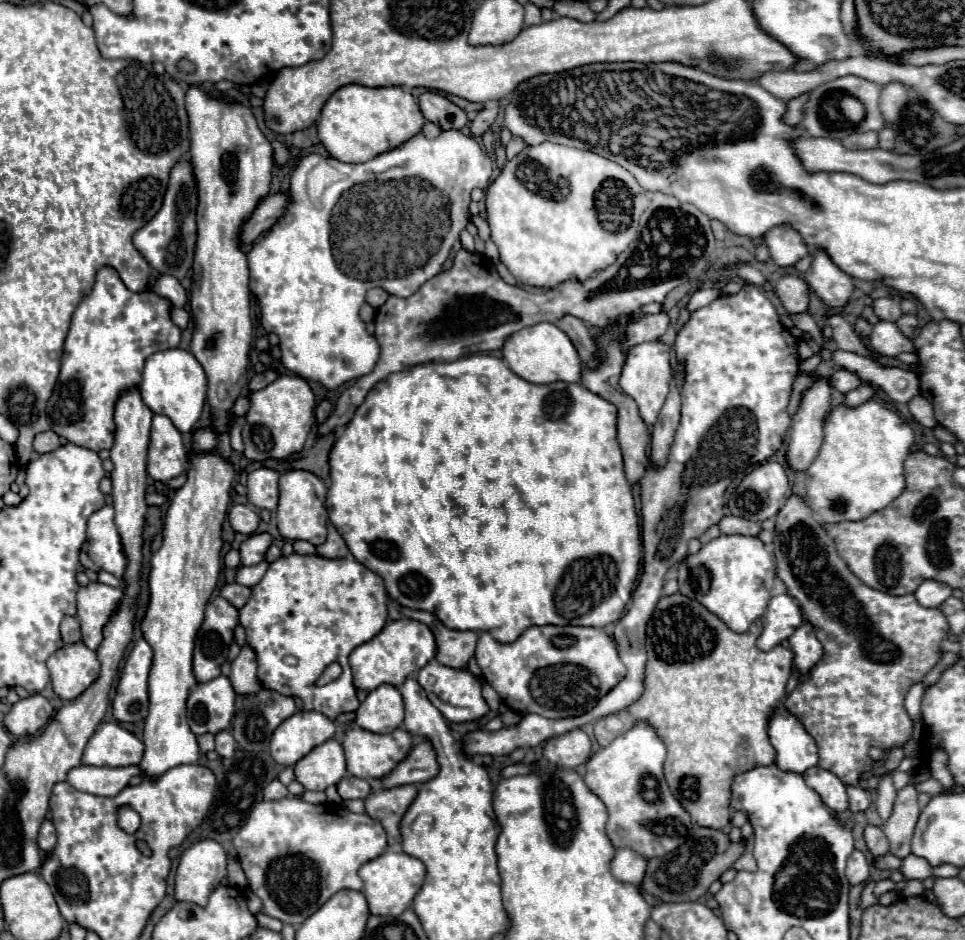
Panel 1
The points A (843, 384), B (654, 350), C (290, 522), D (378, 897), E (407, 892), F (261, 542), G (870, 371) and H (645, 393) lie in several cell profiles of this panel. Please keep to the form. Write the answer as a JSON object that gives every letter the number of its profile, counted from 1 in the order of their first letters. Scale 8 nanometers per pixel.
{"A":1,"B":2,"C":3,"D":4,"E":4,"F":5,"G":6,"H":2}

